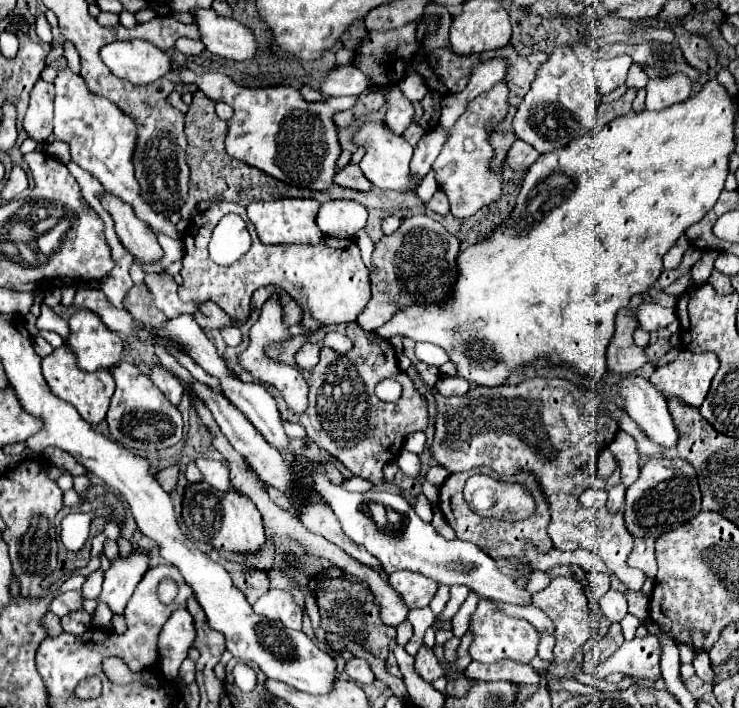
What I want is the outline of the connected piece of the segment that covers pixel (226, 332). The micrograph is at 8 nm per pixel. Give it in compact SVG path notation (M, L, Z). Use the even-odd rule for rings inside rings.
M230 326L230 328L224 328L222 330L222 338L228 346L238 346L242 342L242 334L240 334L240 328L236 326Z

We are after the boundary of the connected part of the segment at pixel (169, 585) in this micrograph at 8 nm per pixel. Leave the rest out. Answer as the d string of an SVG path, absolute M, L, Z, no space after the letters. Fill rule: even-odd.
M166 578L159 584L159 587L161 588L158 587L158 595L168 596L169 600L165 600L165 601L169 601L169 603L172 603L177 595L177 587L172 579L171 581L167 581L167 579L171 579L171 578ZM163 583L165 583L165 585L163 585Z

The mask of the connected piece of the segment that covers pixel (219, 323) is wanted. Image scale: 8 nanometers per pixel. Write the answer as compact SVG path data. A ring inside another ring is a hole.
M206 302L202 304L200 312L194 314L194 320L204 328L204 330L212 330L212 328L224 328L230 324L230 318L224 310L220 310L214 302Z

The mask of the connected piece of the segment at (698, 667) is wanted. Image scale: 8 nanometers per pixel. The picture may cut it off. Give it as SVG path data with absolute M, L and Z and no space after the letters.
M694 650L694 660L692 666L696 670L696 676L702 678L704 682L714 682L714 672L710 668L710 660L708 660L708 652L706 650Z

